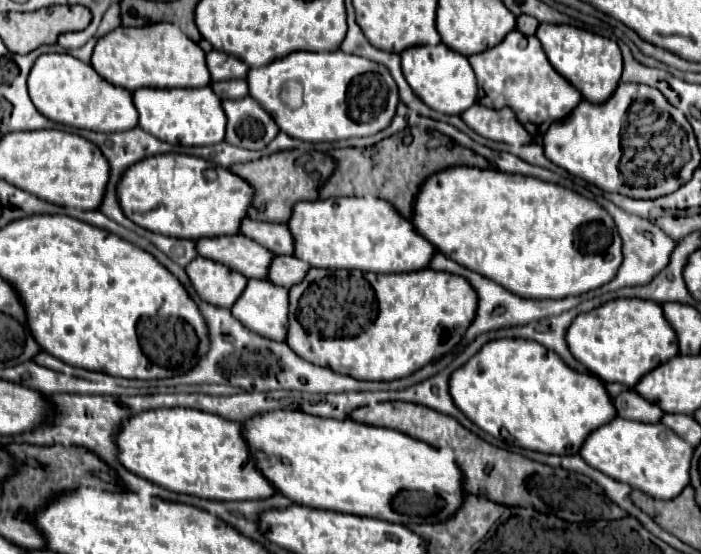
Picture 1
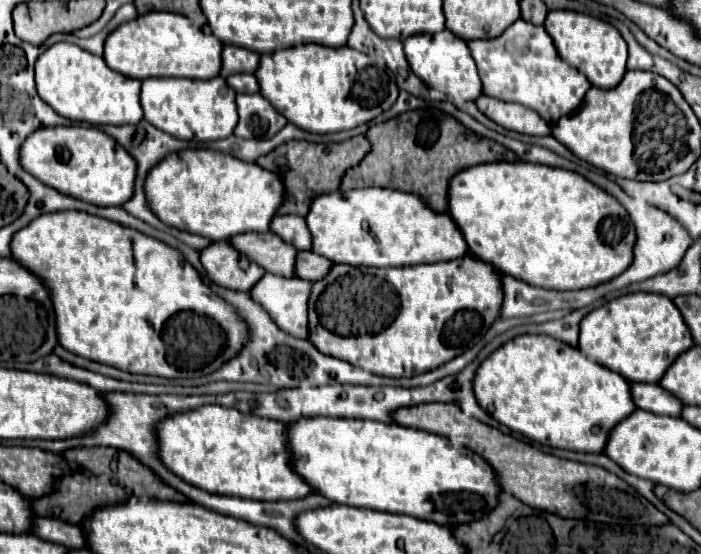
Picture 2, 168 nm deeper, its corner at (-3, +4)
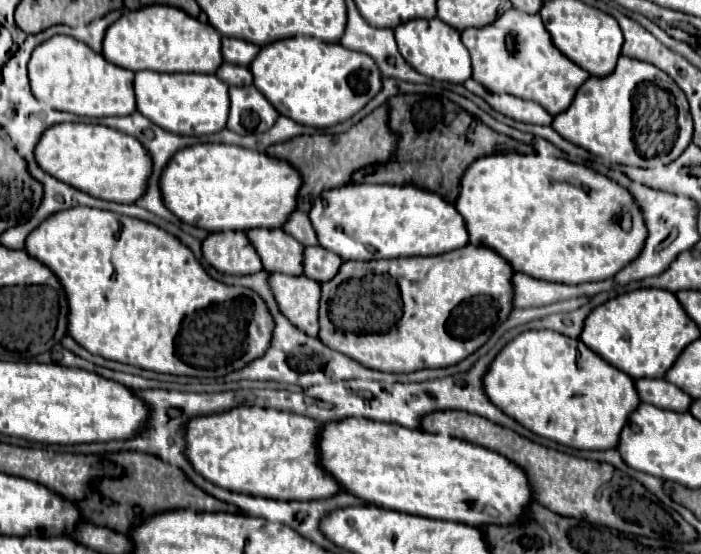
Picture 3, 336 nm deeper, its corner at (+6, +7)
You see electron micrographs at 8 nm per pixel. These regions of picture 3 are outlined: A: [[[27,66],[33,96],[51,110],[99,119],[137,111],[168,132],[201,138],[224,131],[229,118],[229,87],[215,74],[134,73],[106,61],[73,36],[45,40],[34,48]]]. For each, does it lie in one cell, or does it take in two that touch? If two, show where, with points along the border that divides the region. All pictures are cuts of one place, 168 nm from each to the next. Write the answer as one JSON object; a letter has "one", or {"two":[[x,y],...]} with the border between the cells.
{"A":{"two":[[135,73],[132,80],[132,88],[137,110]]}}

